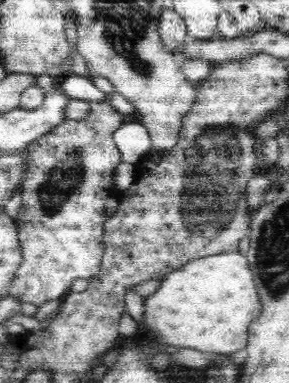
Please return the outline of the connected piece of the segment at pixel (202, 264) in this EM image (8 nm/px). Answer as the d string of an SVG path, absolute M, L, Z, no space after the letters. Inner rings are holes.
M224 252L189 261L162 277L160 287L144 302L143 322L151 337L160 344L214 351L217 355L244 349L248 327L262 311L246 259L240 253Z

